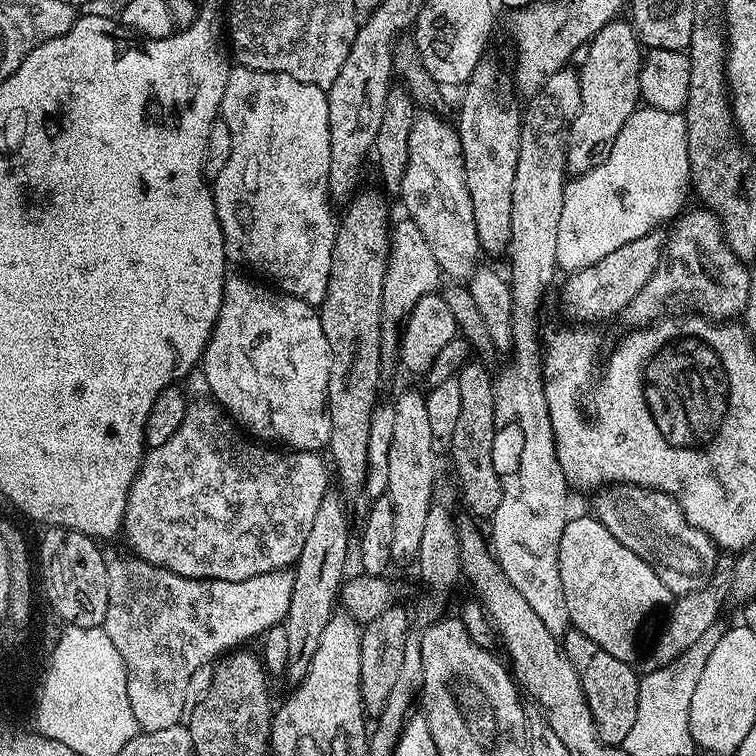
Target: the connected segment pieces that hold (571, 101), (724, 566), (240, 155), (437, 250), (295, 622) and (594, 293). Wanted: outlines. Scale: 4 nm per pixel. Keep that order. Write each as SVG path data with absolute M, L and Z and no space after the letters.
M571 67L559 68L527 101L520 122L520 145L518 146L518 174L514 174L514 206L510 210L510 242L506 259L512 267L510 285L513 298L513 346L510 353L512 365L501 376L495 377L494 398L494 470L498 470L502 482L502 502L490 518L490 547L500 564L500 569L510 578L514 590L530 602L530 607L542 618L551 632L563 634L568 631L566 594L562 594L562 578L558 574L558 542L562 530L570 518L568 491L570 485L556 453L556 439L550 426L548 407L544 397L542 375L542 327L540 328L540 303L558 273L558 222L562 218L564 186L568 172L568 129L580 109L580 77Z
M721 553L716 559L714 574L708 580L707 586L688 595L679 596L673 601L669 607L671 610L666 631L661 634L650 658L645 660L644 666L642 666L644 672L653 672L672 664L691 646L696 645L710 626L717 623L722 603L725 600L727 602L732 593L735 565L736 556L733 553Z
M236 66L228 74L219 119L230 126L234 138L230 162L226 162L222 174L218 174L211 185L218 222L222 226L225 254L233 265L249 264L262 275L269 276L264 278L279 291L319 306L326 298L327 283L330 282L330 262L338 227L338 216L332 213L333 205L328 194L330 114L327 91L298 82L298 78L290 78L290 74Z
M432 110L421 111L414 122L414 130L410 130L410 162L398 200L408 211L405 212L407 219L422 230L430 251L438 258L441 273L449 281L468 282L477 267L476 259L482 256L482 249L474 226L470 190L466 190L462 142L459 131L436 115L440 114Z
M336 490L322 494L318 514L314 514L314 522L310 522L310 534L294 565L294 590L290 590L290 610L283 623L288 639L286 676L292 682L306 678L306 670L310 670L310 662L313 661L322 634L326 631L326 622L330 622L337 607L341 587L349 571L348 512L344 509L343 498L345 499Z
M657 230L642 234L642 238L634 238L634 242L626 242L626 246L614 250L614 254L606 254L602 262L594 262L594 266L577 268L565 286L562 296L566 304L566 312L584 324L596 324L598 320L606 320L618 313L620 315L650 280L650 274L658 270L658 262L664 253L666 236L663 231Z

